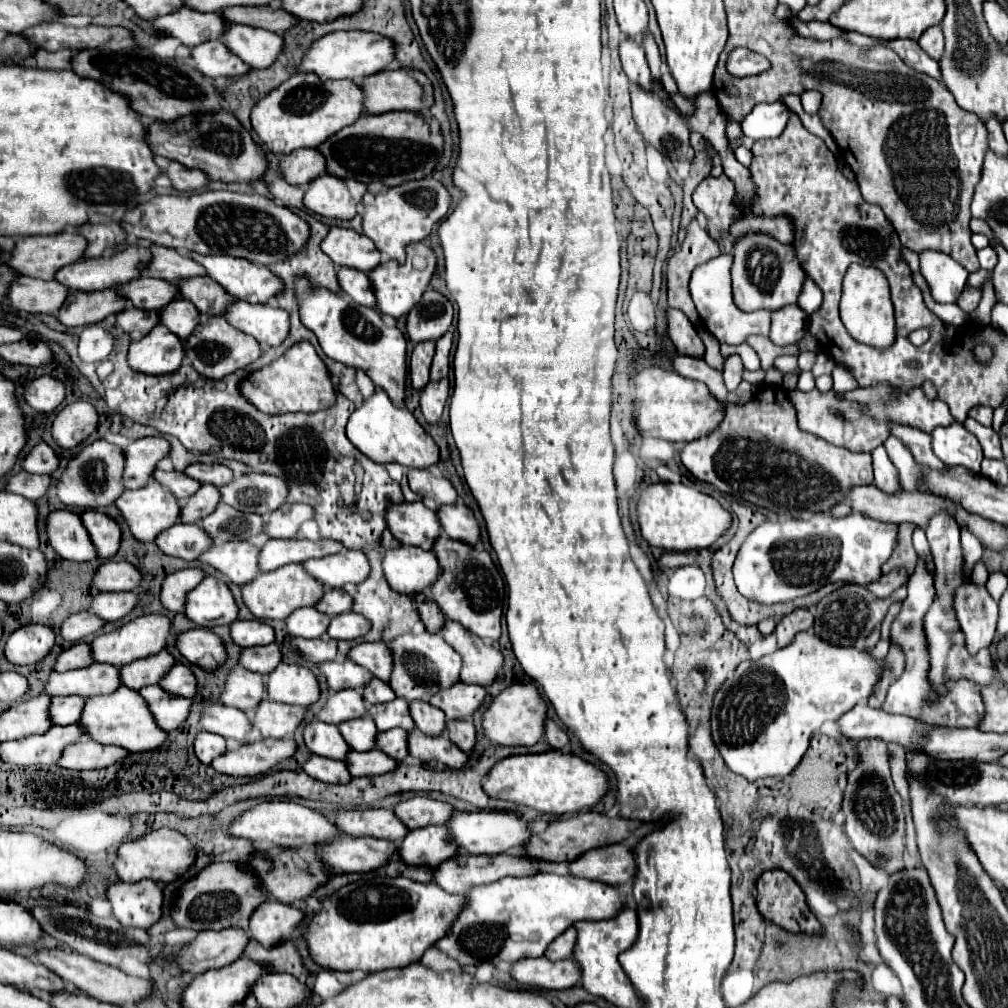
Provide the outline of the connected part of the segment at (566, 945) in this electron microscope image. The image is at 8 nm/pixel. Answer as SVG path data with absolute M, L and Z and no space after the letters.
M570 927L570 929L566 929L558 939L554 939L550 945L548 945L548 949L546 949L546 957L550 959L550 961L560 961L560 959L570 959L572 957L572 953L574 953L574 943L576 943L576 931L574 931L574 927Z

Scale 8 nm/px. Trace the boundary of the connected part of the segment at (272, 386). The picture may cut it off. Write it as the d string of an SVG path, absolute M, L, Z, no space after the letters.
M308 341L296 343L280 359L266 365L262 371L254 371L240 383L242 395L256 405L260 411L278 415L278 413L318 413L334 405L336 387L330 381L330 373L324 361L318 357L314 347Z

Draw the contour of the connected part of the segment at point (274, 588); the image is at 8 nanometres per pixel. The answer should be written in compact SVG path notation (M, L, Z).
M296 563L284 565L270 573L260 573L254 581L242 587L242 599L258 619L286 619L286 615L294 613L300 607L314 607L314 603L318 603L318 599L322 597L324 589L326 587L318 583L318 579L312 579L308 575L304 563Z

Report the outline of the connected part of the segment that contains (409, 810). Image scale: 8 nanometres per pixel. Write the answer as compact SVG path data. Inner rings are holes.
M412 797L412 799L396 805L394 813L412 831L414 827L448 823L450 817L454 815L454 807L444 801L430 799L430 797Z

